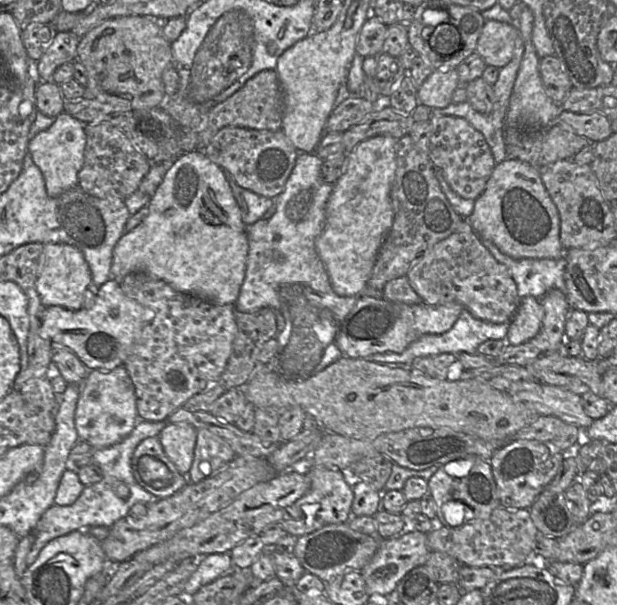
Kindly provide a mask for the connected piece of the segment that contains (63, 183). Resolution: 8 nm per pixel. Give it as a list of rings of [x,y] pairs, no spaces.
[[[65,111],[55,118],[55,122],[48,129],[30,139],[28,152],[43,174],[50,197],[58,197],[78,185],[78,173],[84,164],[85,146],[84,123]]]

